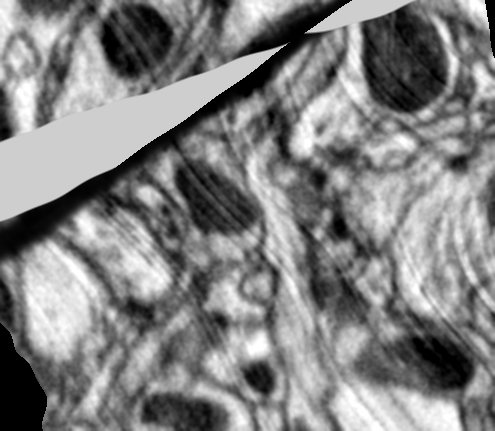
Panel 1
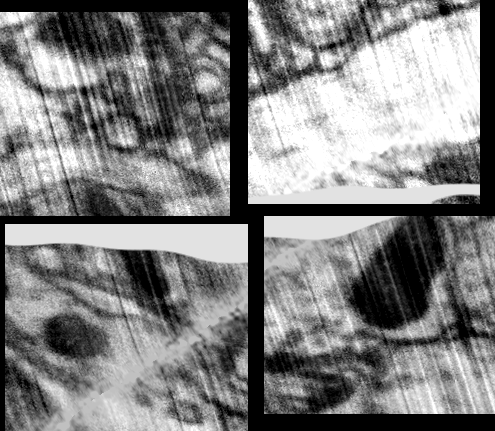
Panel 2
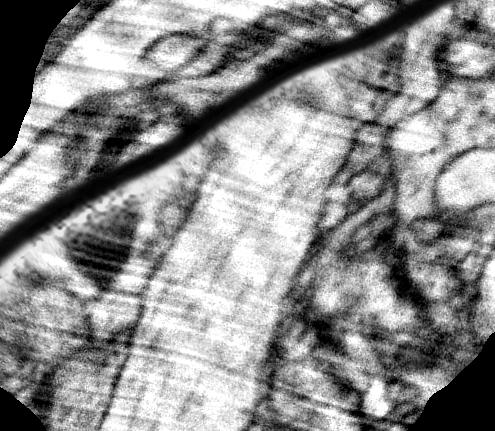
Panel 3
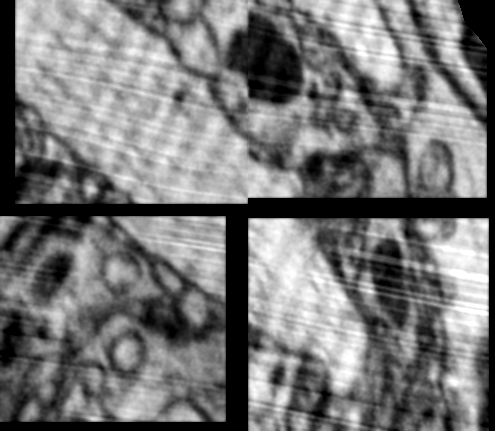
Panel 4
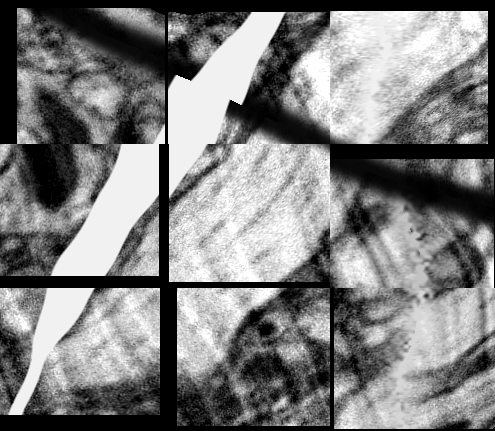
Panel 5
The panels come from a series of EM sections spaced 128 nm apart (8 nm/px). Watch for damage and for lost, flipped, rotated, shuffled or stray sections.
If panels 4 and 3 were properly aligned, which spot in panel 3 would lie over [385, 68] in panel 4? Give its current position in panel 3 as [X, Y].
[80, 125]

